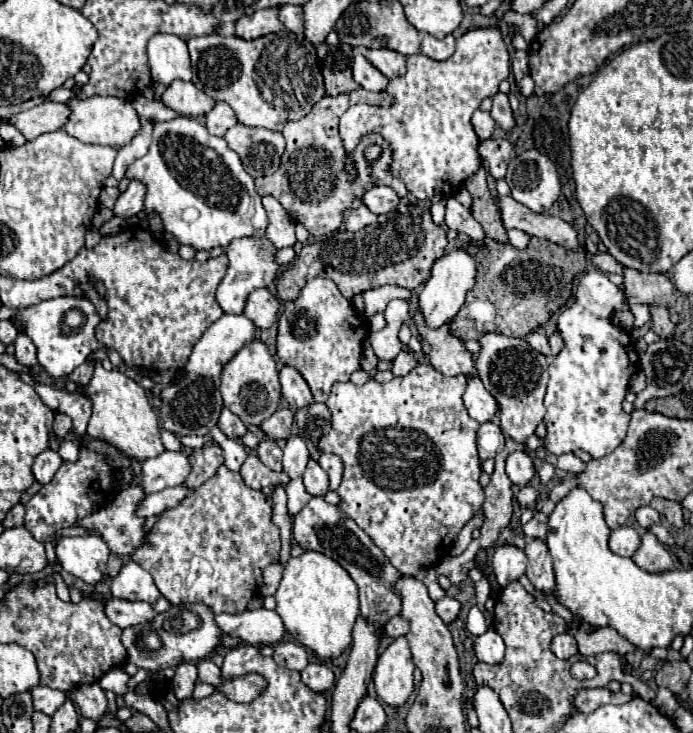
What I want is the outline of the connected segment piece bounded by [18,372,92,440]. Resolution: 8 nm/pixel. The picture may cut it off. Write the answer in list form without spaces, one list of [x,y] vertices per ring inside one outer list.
[[[18,372],[18,376],[24,382],[28,382],[28,384],[34,386],[34,390],[40,394],[40,398],[44,400],[44,404],[48,404],[52,410],[68,414],[74,420],[72,422],[72,430],[78,436],[78,440],[82,440],[86,436],[86,424],[88,424],[90,414],[92,414],[92,402],[82,394],[82,388],[78,388],[76,392],[62,392],[62,390],[56,390],[52,386],[38,384],[26,372]]]

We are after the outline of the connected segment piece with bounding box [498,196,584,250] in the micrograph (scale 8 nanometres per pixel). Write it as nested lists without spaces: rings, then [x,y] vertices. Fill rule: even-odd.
[[[502,196],[498,200],[498,208],[502,212],[502,222],[506,228],[524,230],[528,236],[546,238],[568,250],[584,248],[584,244],[580,244],[580,240],[578,240],[578,232],[574,230],[574,226],[570,226],[562,218],[536,214],[536,212],[524,208],[524,204],[512,200],[512,196]]]

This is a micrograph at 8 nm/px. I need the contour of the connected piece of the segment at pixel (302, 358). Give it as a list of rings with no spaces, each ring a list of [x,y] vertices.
[[[314,278],[304,286],[298,300],[284,304],[278,320],[278,358],[304,376],[316,402],[326,402],[334,382],[348,382],[350,374],[360,370],[366,322],[346,306],[352,302],[340,294],[332,280]]]

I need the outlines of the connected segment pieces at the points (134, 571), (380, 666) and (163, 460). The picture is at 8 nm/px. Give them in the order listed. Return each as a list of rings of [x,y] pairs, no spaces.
[[[128,560],[122,564],[122,570],[116,578],[108,580],[112,596],[120,596],[122,600],[132,602],[148,602],[156,604],[156,600],[162,596],[156,588],[150,572],[142,570],[136,562]]]
[[[406,636],[396,638],[380,656],[374,668],[374,686],[380,700],[390,706],[402,706],[414,690],[414,662]]]
[[[164,452],[156,458],[150,458],[144,462],[140,484],[146,492],[160,492],[170,486],[178,486],[188,478],[188,472],[192,470],[188,456],[180,452]]]

